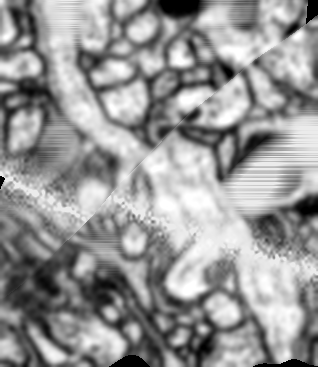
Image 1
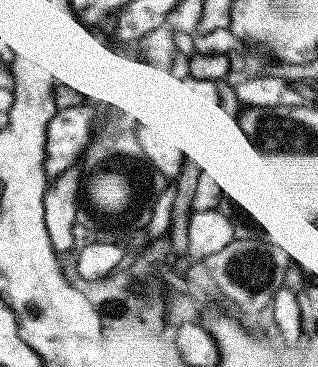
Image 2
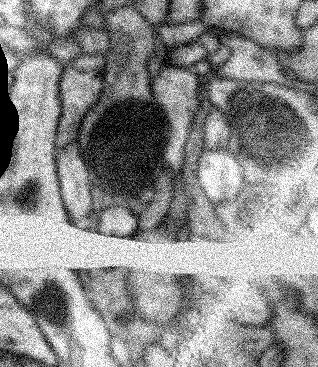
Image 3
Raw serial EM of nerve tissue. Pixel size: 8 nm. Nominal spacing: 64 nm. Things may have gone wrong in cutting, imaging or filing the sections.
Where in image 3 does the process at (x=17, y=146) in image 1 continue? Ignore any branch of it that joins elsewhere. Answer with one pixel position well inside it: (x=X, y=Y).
(x=82, y=82)

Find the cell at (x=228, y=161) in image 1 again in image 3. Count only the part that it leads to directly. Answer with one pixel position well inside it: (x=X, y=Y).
(x=217, y=128)

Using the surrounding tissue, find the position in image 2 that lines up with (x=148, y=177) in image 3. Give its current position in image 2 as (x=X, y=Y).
(x=135, y=220)

